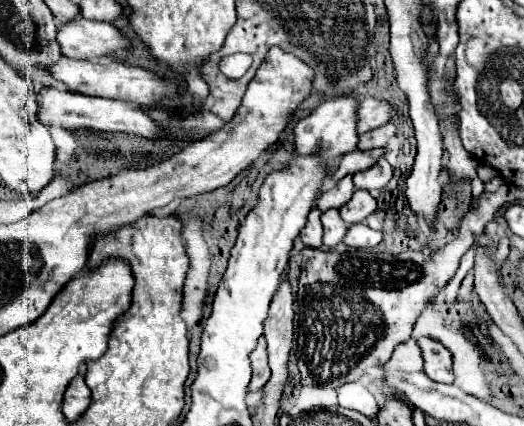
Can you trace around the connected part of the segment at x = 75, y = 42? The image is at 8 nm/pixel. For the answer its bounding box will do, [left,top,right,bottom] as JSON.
[58,17,130,59]

